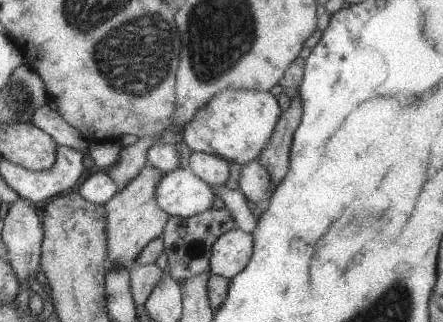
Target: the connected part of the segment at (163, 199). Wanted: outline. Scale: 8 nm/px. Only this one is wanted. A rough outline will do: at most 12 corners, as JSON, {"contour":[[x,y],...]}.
{"contour":[[188,167],[164,173],[154,195],[164,213],[212,208],[213,188]]}

